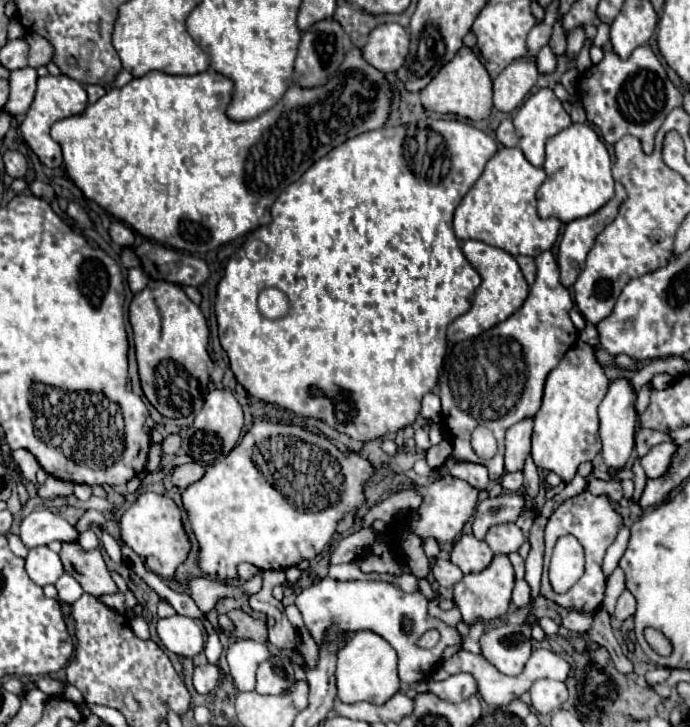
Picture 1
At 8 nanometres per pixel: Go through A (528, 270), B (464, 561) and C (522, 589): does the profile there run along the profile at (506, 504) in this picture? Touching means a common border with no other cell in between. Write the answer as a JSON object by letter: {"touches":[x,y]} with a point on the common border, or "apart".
{"A":"apart","B":{"touches":[476,537]},"C":"apart"}

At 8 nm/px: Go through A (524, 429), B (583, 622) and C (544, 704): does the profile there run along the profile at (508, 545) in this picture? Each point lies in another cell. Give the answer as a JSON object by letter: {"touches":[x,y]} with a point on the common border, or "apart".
{"A":"apart","B":"apart","C":"apart"}

